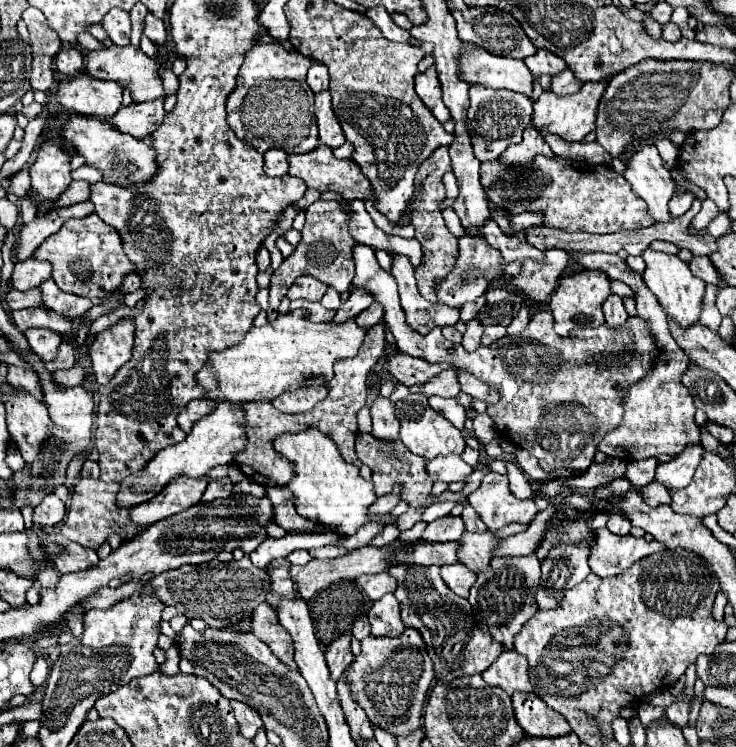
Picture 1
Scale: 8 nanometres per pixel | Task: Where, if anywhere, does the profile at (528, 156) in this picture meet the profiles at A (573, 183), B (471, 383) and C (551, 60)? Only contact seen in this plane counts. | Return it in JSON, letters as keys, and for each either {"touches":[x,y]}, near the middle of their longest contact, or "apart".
{"A":{"touches":[526,164]},"B":"apart","C":"apart"}

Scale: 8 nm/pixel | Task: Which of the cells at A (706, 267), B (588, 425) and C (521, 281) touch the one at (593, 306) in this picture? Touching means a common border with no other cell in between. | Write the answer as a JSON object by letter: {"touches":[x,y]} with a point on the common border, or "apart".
{"A":"apart","B":{"touches":[573,329]},"C":{"touches":[553,290]}}

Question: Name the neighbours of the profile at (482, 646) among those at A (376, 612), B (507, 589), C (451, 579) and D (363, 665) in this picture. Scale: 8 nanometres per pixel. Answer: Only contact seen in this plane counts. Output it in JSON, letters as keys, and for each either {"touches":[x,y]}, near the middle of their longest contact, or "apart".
{"A":{"touches":[400,610]},"B":{"touches":[480,627]},"C":{"touches":[449,586]},"D":{"touches":[425,648]}}

